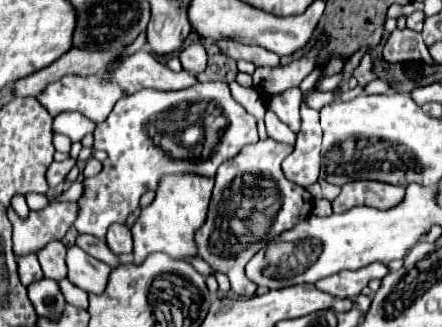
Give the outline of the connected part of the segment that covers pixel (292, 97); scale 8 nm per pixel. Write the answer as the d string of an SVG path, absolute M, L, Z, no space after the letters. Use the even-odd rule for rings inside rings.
M292 88L292 92L286 92L284 96L278 96L276 100L268 100L266 108L272 108L276 116L292 128L294 134L300 130L300 104L302 104L302 92L300 88Z

